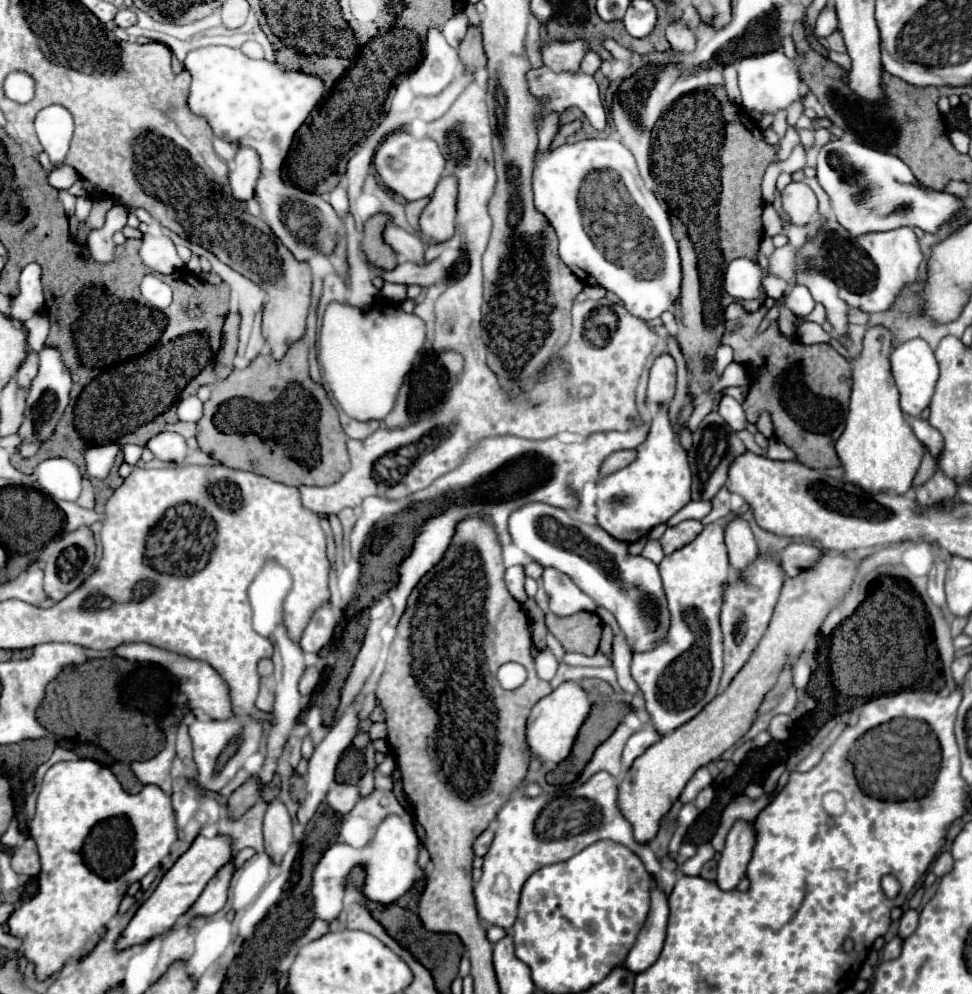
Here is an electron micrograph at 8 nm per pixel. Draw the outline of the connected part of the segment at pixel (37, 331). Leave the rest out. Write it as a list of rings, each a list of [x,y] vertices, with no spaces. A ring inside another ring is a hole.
[[[35,315],[35,317],[24,321],[24,325],[29,329],[27,334],[29,346],[36,346],[36,351],[39,352],[43,349],[50,330],[49,319],[45,315]]]

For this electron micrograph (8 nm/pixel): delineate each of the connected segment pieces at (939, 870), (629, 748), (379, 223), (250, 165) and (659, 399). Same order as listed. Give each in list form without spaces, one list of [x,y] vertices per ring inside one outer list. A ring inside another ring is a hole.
[[[941,853],[933,863],[933,873],[937,877],[943,877],[945,873],[949,873],[949,869],[953,869],[953,857],[951,853]]]
[[[643,729],[639,733],[633,733],[623,749],[623,767],[627,769],[635,761],[635,757],[639,757],[647,747],[651,747],[659,739],[661,735],[655,729]]]
[[[385,213],[373,215],[365,223],[363,253],[371,265],[381,267],[381,269],[395,269],[397,267],[395,251],[383,241],[383,229],[387,223],[389,223],[389,215],[385,215]]]
[[[241,147],[229,163],[229,185],[237,201],[249,201],[253,197],[259,173],[261,163],[257,161],[257,153],[253,153],[253,149]]]
[[[659,355],[649,371],[647,401],[649,403],[669,403],[675,393],[675,361],[671,355]]]

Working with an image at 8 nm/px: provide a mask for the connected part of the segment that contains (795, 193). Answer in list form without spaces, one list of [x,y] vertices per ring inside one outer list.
[[[791,181],[783,191],[783,209],[793,225],[807,225],[817,215],[817,195],[803,181]]]

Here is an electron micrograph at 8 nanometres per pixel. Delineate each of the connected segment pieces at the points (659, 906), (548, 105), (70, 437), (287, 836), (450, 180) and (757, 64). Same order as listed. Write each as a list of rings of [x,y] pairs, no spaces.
[[[651,877],[651,879],[653,879],[653,883],[651,883],[651,907],[649,907],[645,925],[639,931],[637,941],[625,959],[625,965],[633,973],[641,973],[641,971],[649,969],[649,965],[653,965],[653,961],[657,961],[657,957],[663,949],[665,933],[667,933],[667,917],[669,917],[667,897],[657,887],[655,877]]]
[[[541,67],[541,69],[533,69],[529,71],[529,89],[535,97],[539,99],[547,99],[545,101],[545,111],[547,113],[553,113],[553,111],[559,111],[563,113],[567,107],[579,107],[587,119],[591,121],[591,125],[599,131],[603,131],[607,127],[607,115],[605,115],[605,109],[603,109],[603,103],[601,103],[601,97],[599,97],[599,87],[597,87],[597,81],[591,77],[591,75],[585,75],[583,71],[579,73],[553,73],[549,67]]]
[[[71,409],[71,413],[63,415],[63,419],[57,423],[53,435],[47,441],[43,441],[43,445],[39,447],[39,451],[33,457],[23,459],[17,453],[13,461],[15,461],[15,467],[23,473],[33,473],[35,467],[49,457],[67,457],[83,469],[83,451],[85,451],[85,441],[75,433],[73,409]]]
[[[279,799],[271,801],[267,807],[263,835],[265,835],[265,853],[271,857],[275,865],[279,865],[283,855],[291,847],[291,817],[287,813],[287,807]]]
[[[443,175],[437,189],[421,215],[421,235],[429,235],[435,243],[453,237],[457,215],[457,177]]]
[[[771,51],[759,57],[743,57],[735,61],[739,73],[739,89],[743,97],[743,107],[759,113],[773,113],[777,109],[787,109],[799,97],[799,71],[791,59],[781,51]]]

